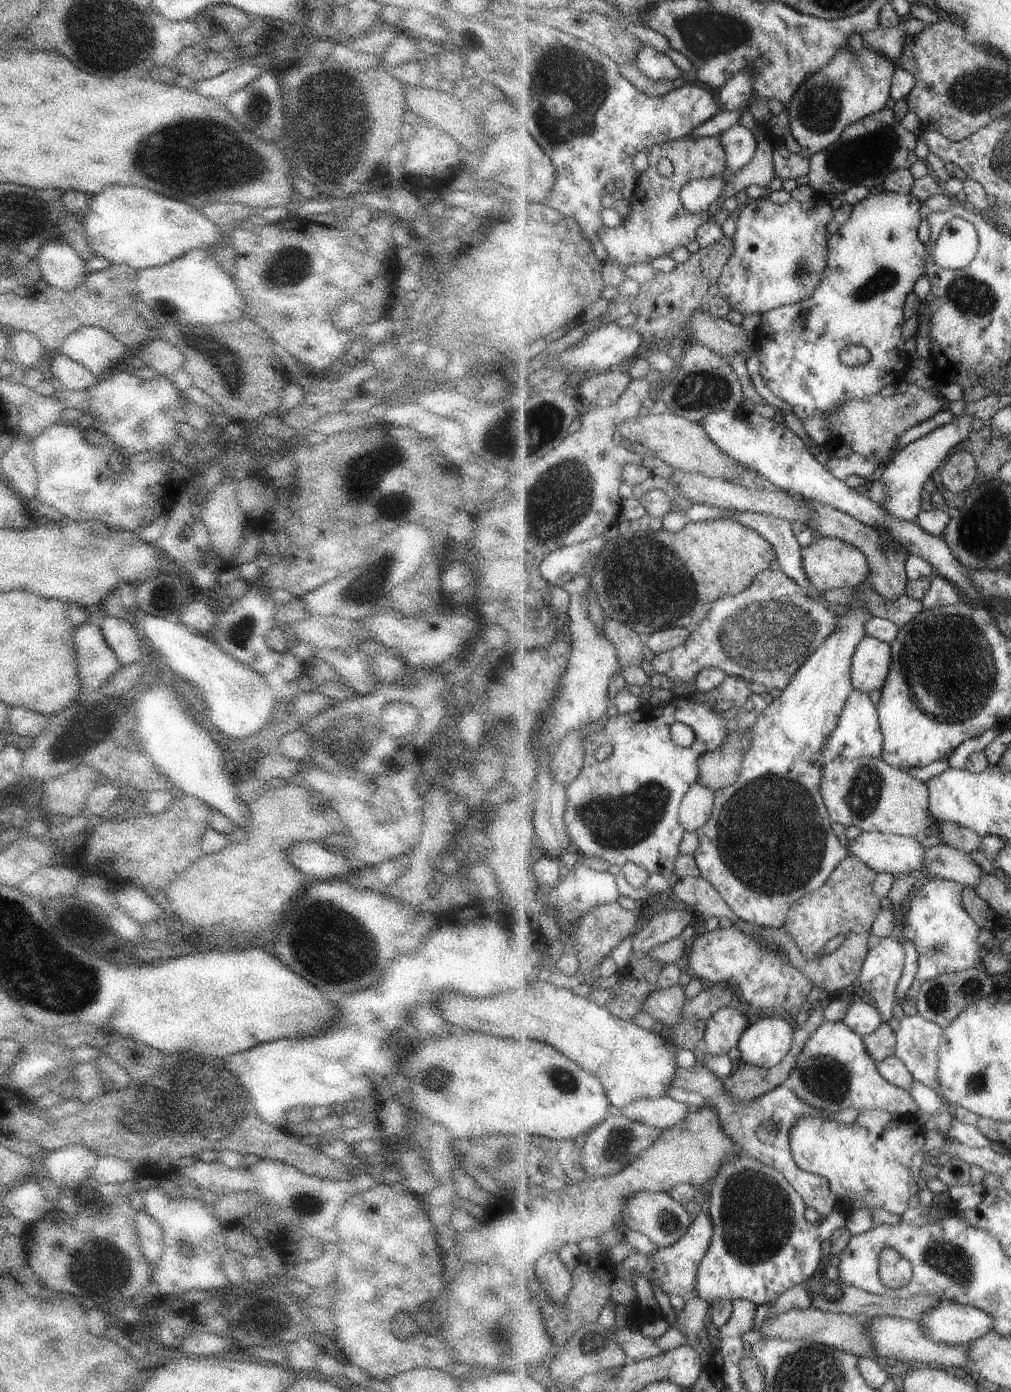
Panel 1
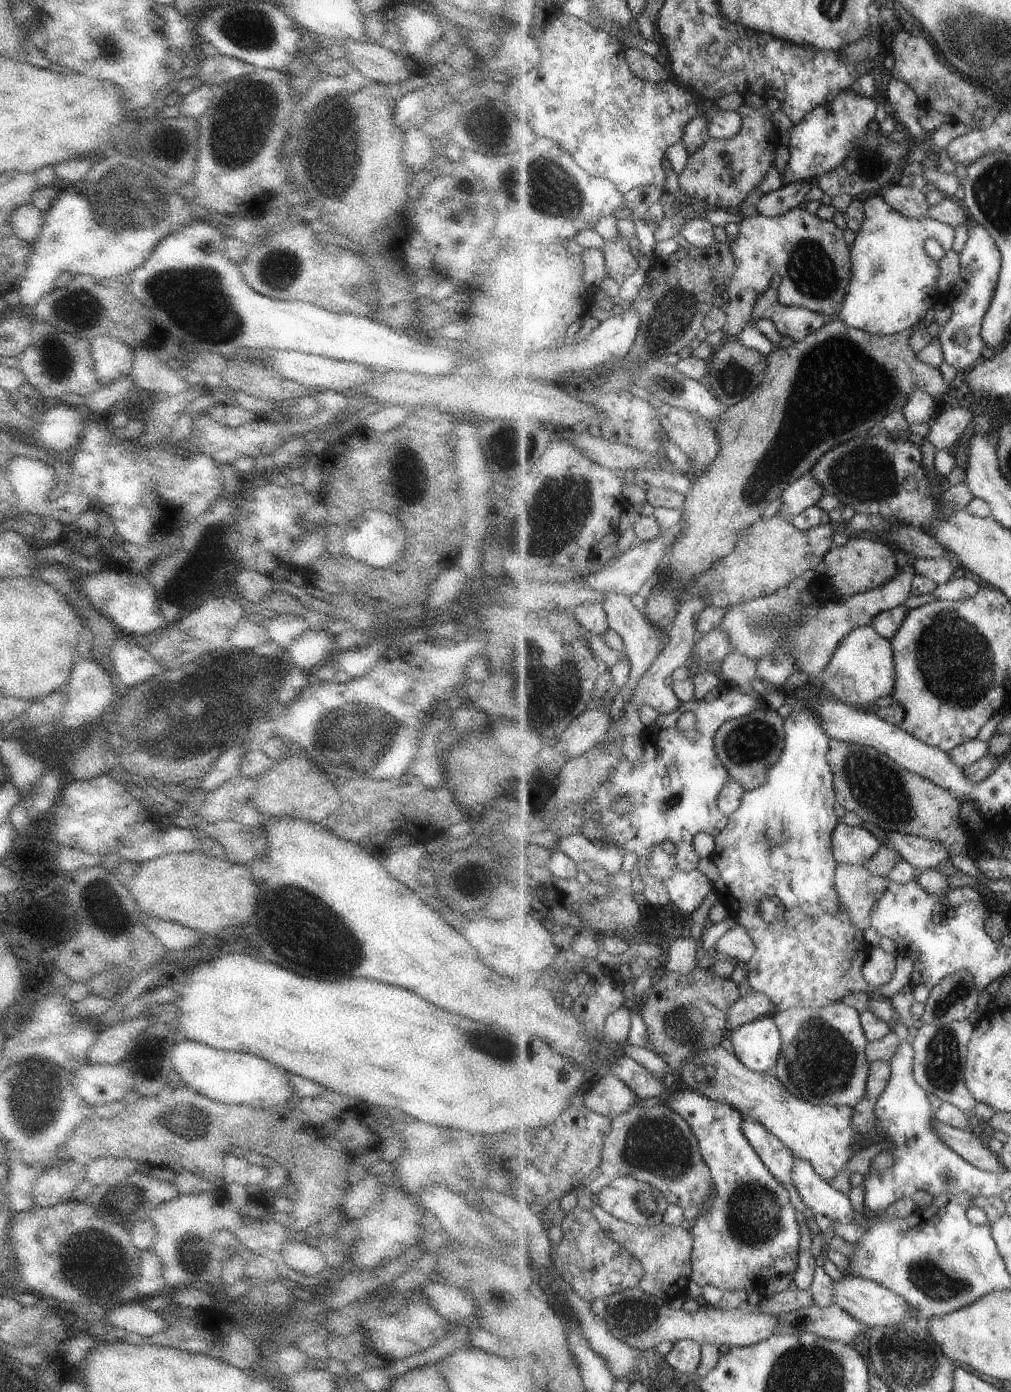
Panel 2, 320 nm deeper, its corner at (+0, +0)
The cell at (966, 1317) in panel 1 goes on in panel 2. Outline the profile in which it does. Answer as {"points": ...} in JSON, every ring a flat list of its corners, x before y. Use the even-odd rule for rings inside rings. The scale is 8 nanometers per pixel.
{"points":[[844,1275,841,1280,833,1283,832,1291,835,1305,870,1327,885,1328,899,1324,903,1319,915,1317,910,1304,902,1296,877,1281,859,1275]]}

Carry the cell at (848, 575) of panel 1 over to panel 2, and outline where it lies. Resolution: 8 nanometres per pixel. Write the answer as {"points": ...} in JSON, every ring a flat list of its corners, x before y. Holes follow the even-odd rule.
{"points":[[860,535,851,537,851,540,842,547,834,547,827,554,823,562,823,570,831,586,844,595,858,595,878,589,898,576,900,572,895,553,887,543,879,540,870,540]]}

